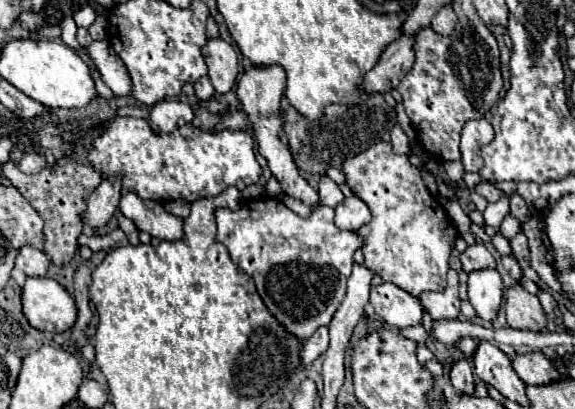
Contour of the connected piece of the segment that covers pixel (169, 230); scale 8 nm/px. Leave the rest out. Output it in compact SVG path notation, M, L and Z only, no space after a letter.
M135 193L121 197L121 213L129 217L137 229L163 241L177 241L183 237L183 219L167 213L161 203L145 201Z

